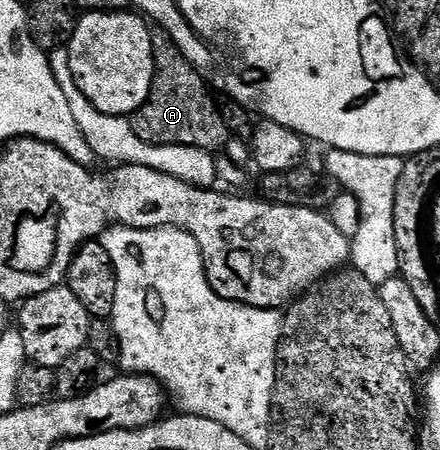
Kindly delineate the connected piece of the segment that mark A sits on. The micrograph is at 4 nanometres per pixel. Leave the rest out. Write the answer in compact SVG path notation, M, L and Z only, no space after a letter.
M155 26L151 28L151 45L155 73L149 90L149 98L130 117L133 130L141 142L152 146L176 144L216 150L229 139L227 123L223 121L220 105L215 105L212 89L203 75L185 58L185 54L173 42L169 30Z

